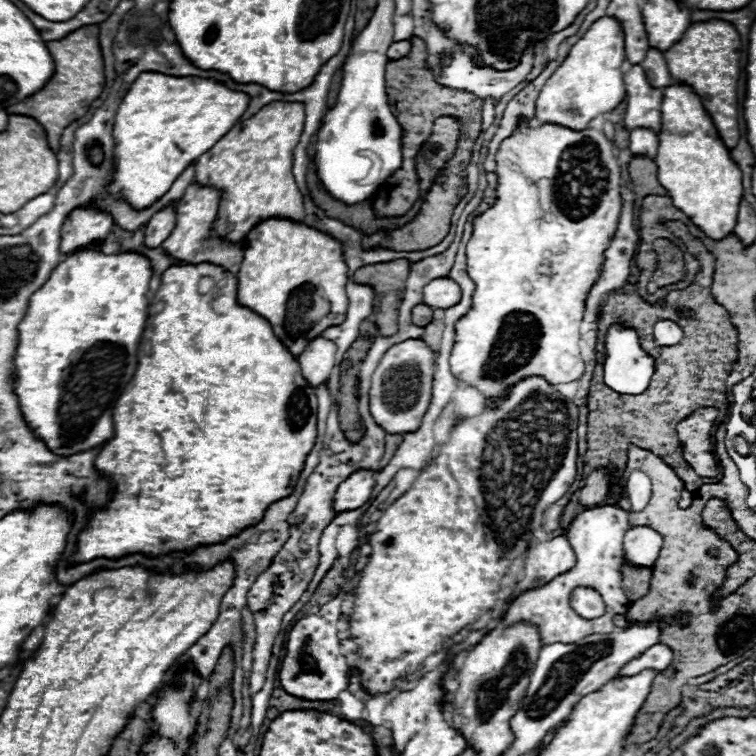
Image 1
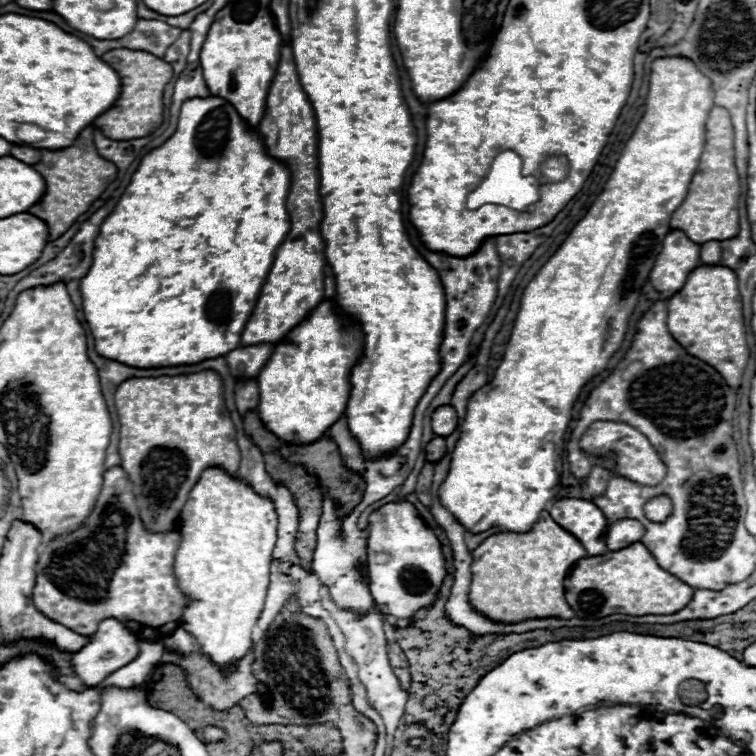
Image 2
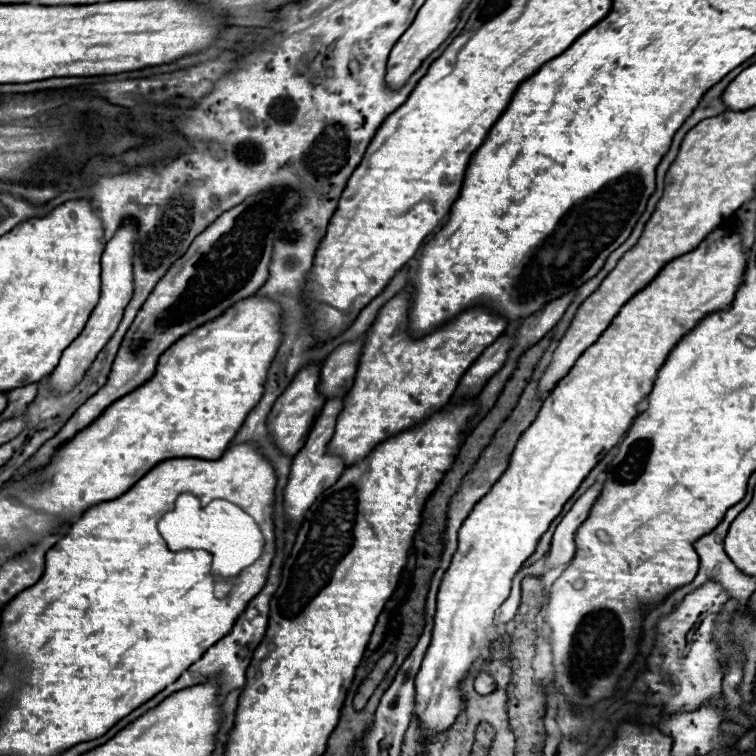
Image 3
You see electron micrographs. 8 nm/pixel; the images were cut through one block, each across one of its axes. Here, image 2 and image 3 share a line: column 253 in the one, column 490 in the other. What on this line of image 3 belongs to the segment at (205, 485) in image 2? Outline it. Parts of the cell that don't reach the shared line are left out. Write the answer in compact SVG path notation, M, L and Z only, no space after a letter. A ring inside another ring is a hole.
M718 228L704 240L700 250L688 252L688 256L678 256L668 262L660 274L640 290L624 308L616 314L604 334L576 360L570 372L554 386L550 396L542 402L536 420L522 432L516 450L510 456L508 468L502 472L494 488L480 498L472 508L470 516L464 520L458 532L458 550L444 574L438 592L438 606L434 616L434 632L422 666L416 676L416 696L414 696L414 716L420 724L420 732L428 738L432 734L446 732L464 710L464 696L460 686L470 674L472 666L482 654L482 646L490 646L488 628L494 626L494 612L510 594L512 578L522 568L522 564L534 554L538 540L548 532L554 518L562 512L568 498L578 490L582 480L590 470L602 460L602 456L620 442L620 436L630 428L636 418L636 404L644 400L654 378L668 358L670 350L686 336L704 316L710 312L726 310L736 294L736 288L744 274L746 256L742 252L740 236L732 234L730 228Z

